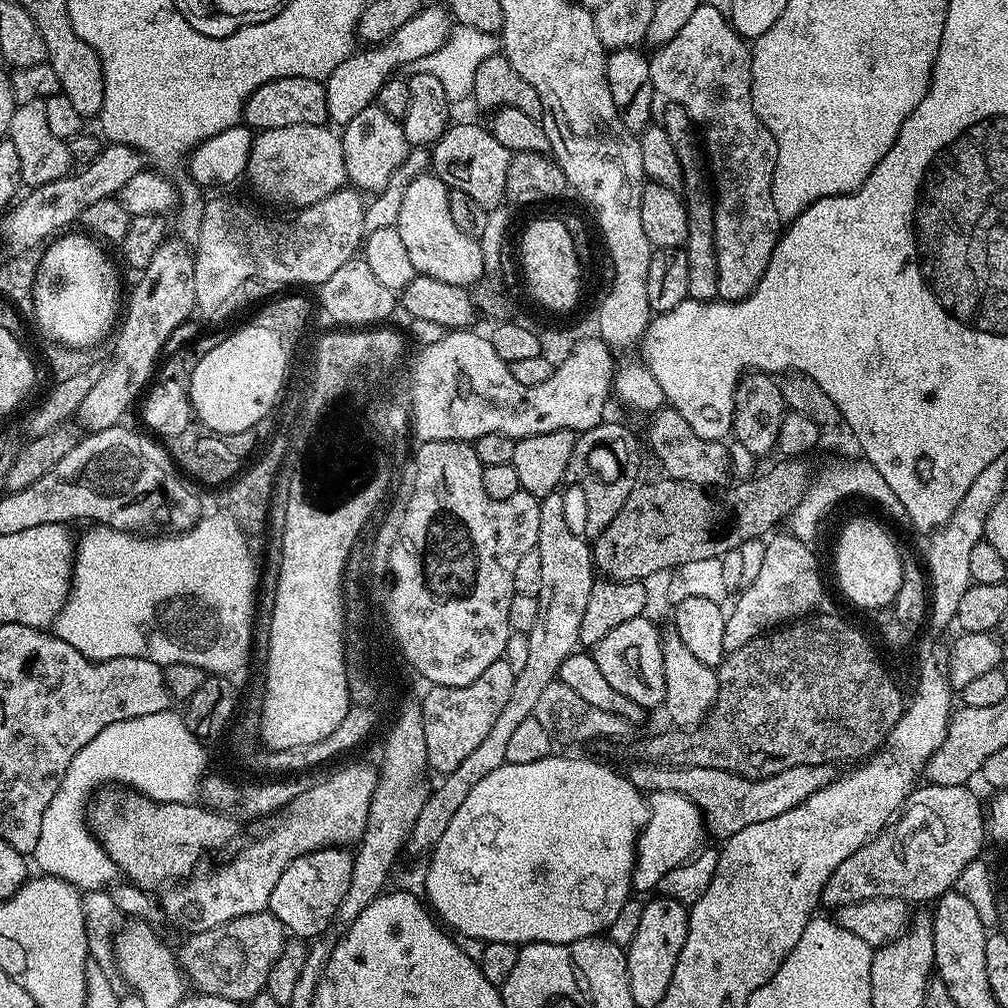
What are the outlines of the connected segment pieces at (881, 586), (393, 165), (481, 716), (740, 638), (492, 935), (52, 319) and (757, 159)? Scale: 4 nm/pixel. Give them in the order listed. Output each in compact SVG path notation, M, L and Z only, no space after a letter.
M856 516L846 521L836 540L832 564L836 567L840 592L850 603L860 608L887 609L895 602L895 595L902 583L902 553L892 541L891 534L878 521L868 516Z
M371 106L362 110L360 114L354 116L352 121L343 125L340 141L342 142L344 161L346 162L347 183L353 189L364 194L375 194L384 189L386 182L390 182L390 174L394 174L394 170L398 170L398 166L402 166L410 147L404 133L403 123L390 118L390 114L386 114L386 110L382 110L378 106Z
M501 658L482 674L482 678L474 678L470 686L429 687L428 693L422 696L420 709L426 730L426 758L428 767L433 773L447 774L462 766L473 750L482 746L482 738L490 734L490 726L502 714L502 706L506 706L506 698L510 698L510 690L514 690L516 672L510 670L507 660Z
M775 536L764 545L758 578L743 585L742 591L735 597L736 605L733 606L732 612L730 608L727 613L722 630L722 646L725 653L746 646L746 642L785 622L795 621L811 613L811 608L820 600L820 564L811 552L813 549L803 544L797 536Z
M559 754L547 756L538 762L522 762L521 764L506 762L498 766L498 770L486 774L486 778L482 778L482 782L478 782L478 786L470 790L466 802L458 806L454 818L450 818L450 826L446 826L446 834L442 834L442 838L430 853L432 861L429 862L428 868L426 867L426 877L422 888L423 891L428 891L426 900L431 911L453 933L460 932L461 937L469 936L485 942L510 942L517 946L569 944L596 938L607 933L610 922L618 918L622 906L626 906L626 902L633 895L632 870L636 866L634 849L636 839L640 837L640 832L647 822L648 801L645 793L633 786L623 771L615 772L608 764L599 764L598 761L591 760L588 756L559 756Z
M60 234L55 237L44 248L44 257L40 259L40 265L38 266L38 270L36 271L36 281L34 282L34 286L32 287L32 307L31 311L33 313L36 312L36 320L41 324L42 327L45 328L46 331L49 332L50 335L53 336L55 343L57 345L67 345L70 349L86 349L87 342L89 341L97 341L104 337L107 337L109 333L113 331L117 327L118 324L118 312L116 316L116 307L121 307L122 304L122 296L120 300L120 276L116 273L116 268L114 265L108 261L108 256L103 252L102 249L99 248L101 245L97 243L95 239L91 235L88 234L79 234L80 236L66 236L68 234Z
M701 2L698 10L694 10L694 14L690 14L690 19L686 22L686 26L682 26L682 30L678 30L678 34L674 34L674 38L670 38L670 42L659 45L653 52L656 53L651 53L648 69L650 70L655 95L657 97L665 96L665 101L673 104L681 104L686 110L686 114L690 114L693 125L702 133L702 144L706 149L707 163L710 165L710 180L714 185L714 199L716 202L714 206L714 246L718 254L717 297L729 302L745 300L758 286L762 274L766 274L766 266L770 266L770 254L774 250L782 231L782 222L778 218L778 210L774 210L774 194L772 193L772 179L774 178L774 166L776 165L776 140L752 108L752 54L749 45L746 43L745 37L739 36L736 29L732 27L731 19L727 15L720 13L714 6Z

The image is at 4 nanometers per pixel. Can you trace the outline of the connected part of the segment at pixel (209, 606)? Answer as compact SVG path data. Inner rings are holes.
M227 514L220 516L205 515L187 532L179 534L156 534L149 538L144 534L123 532L107 526L92 526L84 537L79 537L76 545L76 559L72 565L72 590L68 601L62 606L54 621L54 635L62 642L70 642L82 655L91 660L109 660L110 658L146 658L150 662L167 666L186 662L197 664L208 674L233 674L250 660L254 609L258 597L258 564L252 561L252 552L248 549L249 537L236 525L234 518Z

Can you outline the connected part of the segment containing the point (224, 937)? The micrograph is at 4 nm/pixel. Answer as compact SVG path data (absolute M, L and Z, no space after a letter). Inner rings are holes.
M270 910L258 914L242 914L230 922L193 932L178 948L180 971L197 993L221 996L227 1000L247 1002L268 987L270 966L278 962L286 943L284 923Z

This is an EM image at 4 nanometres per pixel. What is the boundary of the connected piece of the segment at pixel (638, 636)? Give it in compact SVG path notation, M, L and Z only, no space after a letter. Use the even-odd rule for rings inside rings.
M647 615L630 618L630 622L622 622L622 626L614 626L602 642L594 646L594 655L598 662L598 670L606 677L606 682L614 686L620 694L628 698L639 708L651 710L660 708L666 694L666 674L662 658L662 632L648 621Z

